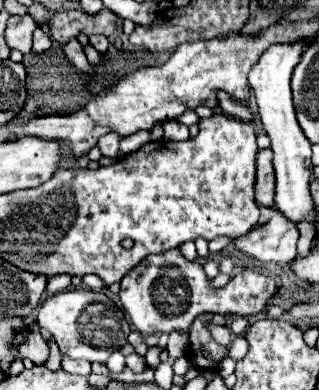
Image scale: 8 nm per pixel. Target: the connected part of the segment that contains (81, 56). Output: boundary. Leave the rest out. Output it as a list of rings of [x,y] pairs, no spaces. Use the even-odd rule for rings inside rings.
[[[71,40],[67,46],[63,46],[63,52],[65,52],[65,56],[67,56],[67,60],[75,66],[75,68],[79,68],[81,72],[85,72],[85,74],[89,74],[89,76],[95,76],[97,72],[95,72],[95,68],[89,64],[89,60],[85,58],[85,52],[83,52],[83,46],[79,44],[79,40]]]

